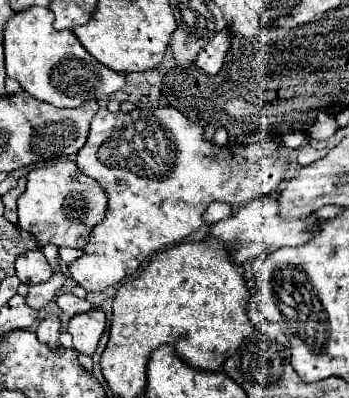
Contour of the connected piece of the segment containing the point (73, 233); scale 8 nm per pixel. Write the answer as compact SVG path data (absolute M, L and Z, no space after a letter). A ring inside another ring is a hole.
M59 161L27 173L27 187L17 199L17 207L17 229L31 233L39 247L53 243L57 247L83 249L89 231L105 219L107 195L95 179L79 171L75 161Z

